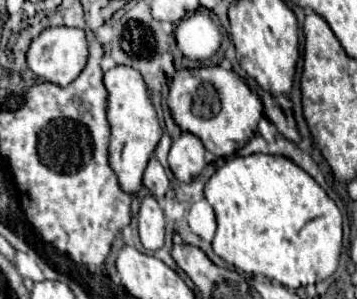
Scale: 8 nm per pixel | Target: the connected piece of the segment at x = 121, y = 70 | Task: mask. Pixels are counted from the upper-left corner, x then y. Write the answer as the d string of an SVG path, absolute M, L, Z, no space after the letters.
M117 65L111 71L105 73L103 85L109 93L107 97L107 119L109 119L109 163L115 171L119 185L125 193L135 195L141 191L141 177L145 171L147 161L151 159L159 139L161 139L161 127L157 121L155 107L151 105L147 87L143 83L143 77L133 67Z

